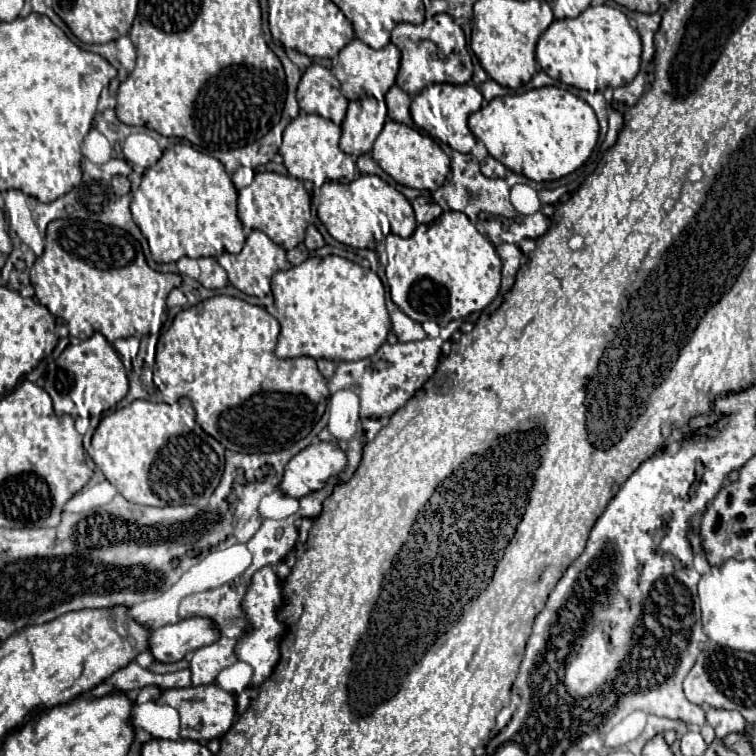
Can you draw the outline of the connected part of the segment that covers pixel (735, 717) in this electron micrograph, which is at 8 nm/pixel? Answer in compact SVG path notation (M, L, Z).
M707 708L707 722L715 728L717 738L725 738L731 732L743 732L745 730L745 718L737 710Z

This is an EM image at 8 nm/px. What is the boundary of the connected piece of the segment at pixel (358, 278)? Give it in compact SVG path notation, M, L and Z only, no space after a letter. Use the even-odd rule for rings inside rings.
M311 256L303 264L271 278L271 290L281 324L277 358L327 358L333 362L373 356L385 342L391 320L385 308L385 288L379 276L341 256Z

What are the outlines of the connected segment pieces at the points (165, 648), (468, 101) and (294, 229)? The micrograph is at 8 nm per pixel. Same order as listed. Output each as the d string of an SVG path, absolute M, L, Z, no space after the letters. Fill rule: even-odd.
M191 616L175 624L165 624L153 630L149 638L151 654L159 662L177 662L191 650L213 644L219 638L219 626L211 618Z
M433 84L415 96L415 100L411 102L411 116L413 116L413 122L419 128L423 128L429 136L449 144L453 150L457 150L461 154L469 154L473 150L473 146L477 144L477 140L467 126L467 118L469 118L469 114L473 114L481 108L481 102L483 102L481 92L471 84L461 84L461 86Z
M259 172L255 180L239 190L239 218L247 230L261 230L269 240L285 250L295 248L305 238L309 220L309 194L303 182L275 172Z

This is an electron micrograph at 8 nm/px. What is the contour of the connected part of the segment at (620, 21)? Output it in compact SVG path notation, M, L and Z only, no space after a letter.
M607 4L589 6L577 18L555 20L541 34L535 58L551 78L587 92L603 92L607 86L625 86L637 76L641 62L641 36L619 8Z

